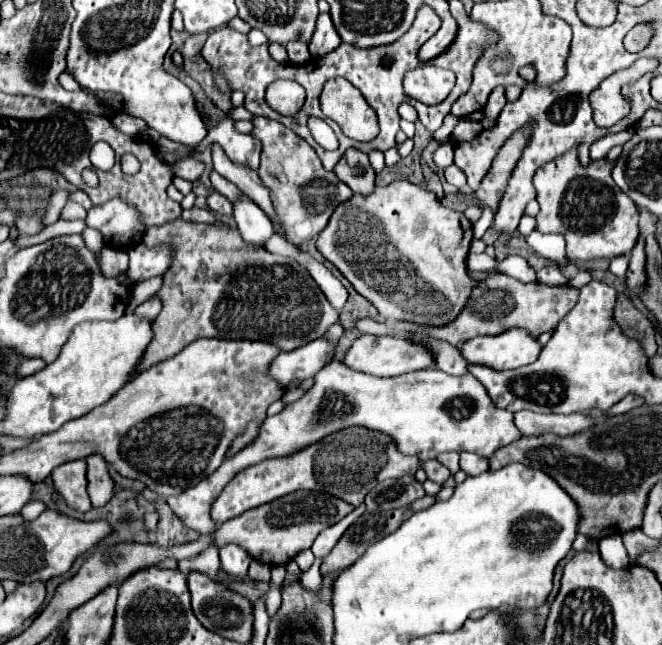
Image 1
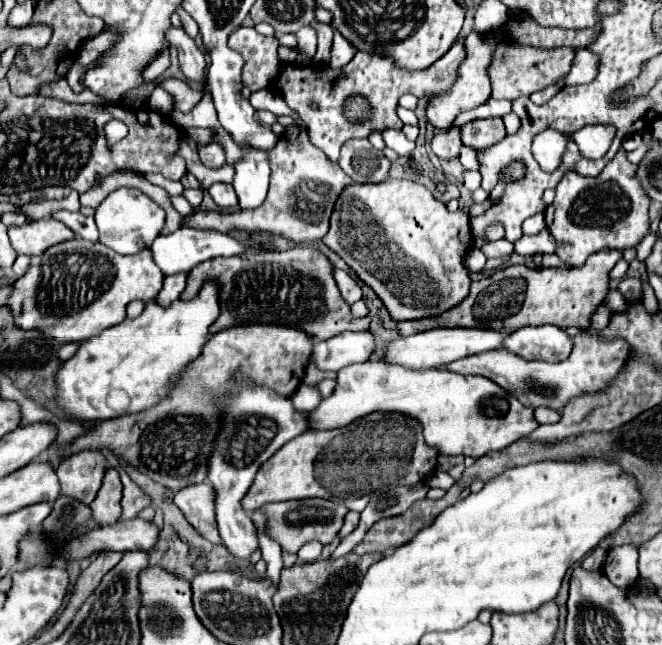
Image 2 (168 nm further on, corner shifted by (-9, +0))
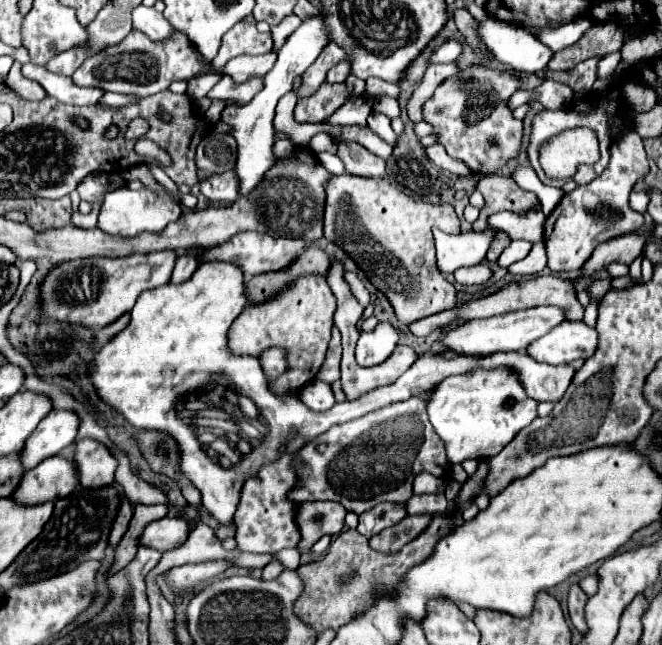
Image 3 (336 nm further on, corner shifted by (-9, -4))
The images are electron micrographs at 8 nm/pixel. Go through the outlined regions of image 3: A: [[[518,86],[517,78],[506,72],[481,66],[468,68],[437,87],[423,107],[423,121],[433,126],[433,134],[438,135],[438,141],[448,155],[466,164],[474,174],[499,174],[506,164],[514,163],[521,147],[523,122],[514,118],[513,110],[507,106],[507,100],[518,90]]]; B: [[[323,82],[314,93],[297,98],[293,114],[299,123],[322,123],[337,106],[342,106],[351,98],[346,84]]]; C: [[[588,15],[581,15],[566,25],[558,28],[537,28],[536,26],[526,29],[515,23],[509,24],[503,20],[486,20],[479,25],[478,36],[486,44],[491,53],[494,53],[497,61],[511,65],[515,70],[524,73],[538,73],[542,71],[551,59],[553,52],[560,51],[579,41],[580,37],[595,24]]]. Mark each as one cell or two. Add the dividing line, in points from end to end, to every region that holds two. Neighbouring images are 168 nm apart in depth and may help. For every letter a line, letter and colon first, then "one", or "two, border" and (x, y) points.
A: one
B: one
C: two, border (529, 29), (534, 36), (553, 51)

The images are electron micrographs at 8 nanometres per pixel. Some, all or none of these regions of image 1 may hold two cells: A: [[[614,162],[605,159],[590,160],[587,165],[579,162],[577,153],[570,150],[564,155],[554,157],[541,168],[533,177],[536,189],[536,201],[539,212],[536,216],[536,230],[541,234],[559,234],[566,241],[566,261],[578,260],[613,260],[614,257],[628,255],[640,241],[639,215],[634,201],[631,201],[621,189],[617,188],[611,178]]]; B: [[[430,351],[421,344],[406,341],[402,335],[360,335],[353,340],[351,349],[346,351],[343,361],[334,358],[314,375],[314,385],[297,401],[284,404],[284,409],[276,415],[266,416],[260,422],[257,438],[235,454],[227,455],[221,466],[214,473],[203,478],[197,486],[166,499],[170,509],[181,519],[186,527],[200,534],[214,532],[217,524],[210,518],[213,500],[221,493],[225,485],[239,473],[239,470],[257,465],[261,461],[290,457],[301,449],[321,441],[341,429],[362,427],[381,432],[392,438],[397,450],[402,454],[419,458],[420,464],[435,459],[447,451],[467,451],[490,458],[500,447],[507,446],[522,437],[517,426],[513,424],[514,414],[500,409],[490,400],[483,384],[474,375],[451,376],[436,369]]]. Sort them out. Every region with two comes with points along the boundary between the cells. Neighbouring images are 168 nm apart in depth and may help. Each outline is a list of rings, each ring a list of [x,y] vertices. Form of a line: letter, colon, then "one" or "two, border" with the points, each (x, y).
A: one
B: two, border (341, 362), (355, 370), (383, 377), (432, 367)

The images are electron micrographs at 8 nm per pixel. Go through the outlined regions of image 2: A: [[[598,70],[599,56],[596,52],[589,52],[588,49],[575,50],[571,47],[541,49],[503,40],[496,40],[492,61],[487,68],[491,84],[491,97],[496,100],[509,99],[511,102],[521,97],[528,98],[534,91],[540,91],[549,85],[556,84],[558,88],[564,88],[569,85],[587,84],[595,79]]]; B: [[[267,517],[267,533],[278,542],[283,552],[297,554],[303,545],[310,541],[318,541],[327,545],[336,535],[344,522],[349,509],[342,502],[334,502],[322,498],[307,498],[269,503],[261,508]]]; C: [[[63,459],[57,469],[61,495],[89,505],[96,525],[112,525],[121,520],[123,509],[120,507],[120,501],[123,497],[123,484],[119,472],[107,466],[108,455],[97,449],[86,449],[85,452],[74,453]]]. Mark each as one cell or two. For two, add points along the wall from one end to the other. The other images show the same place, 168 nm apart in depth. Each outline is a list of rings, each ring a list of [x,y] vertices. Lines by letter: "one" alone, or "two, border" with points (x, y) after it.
A: two, border (577, 50), (570, 62), (569, 70), (556, 84)
B: one
C: two, border (108, 467), (105, 470), (97, 493), (89, 505)

